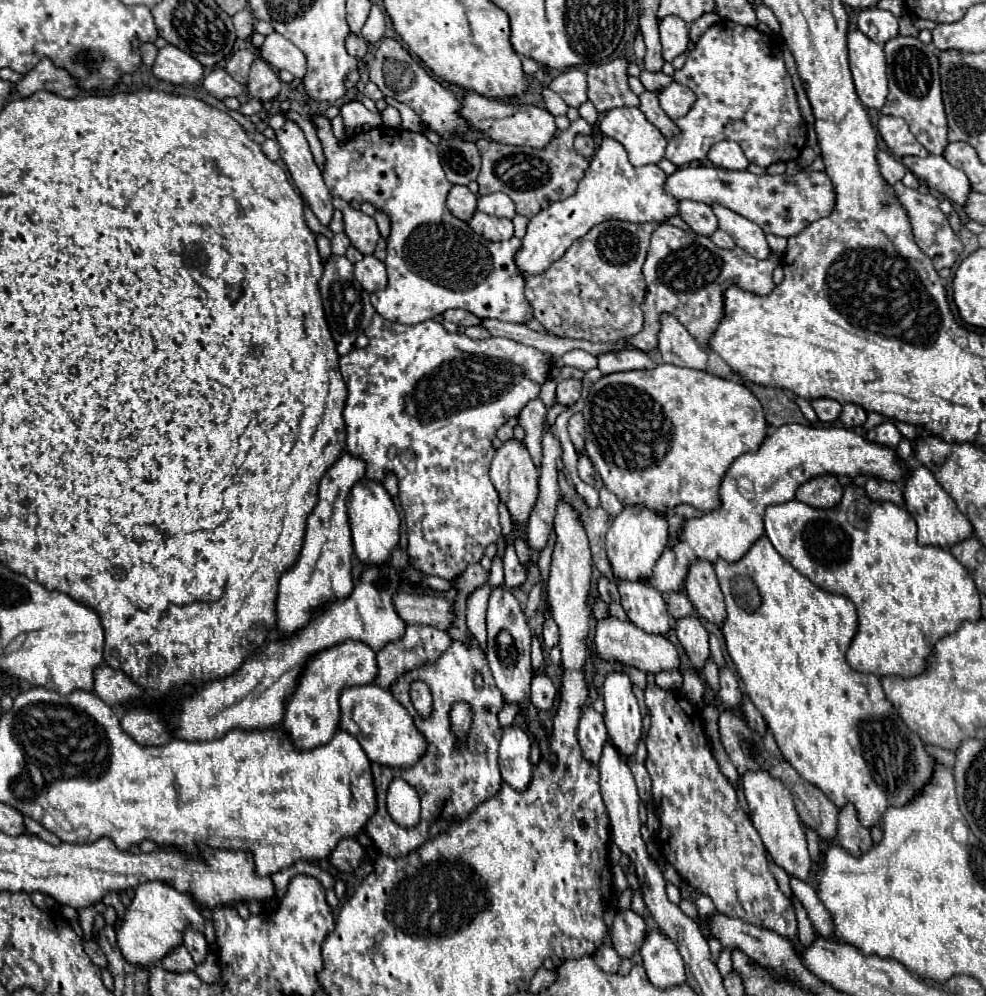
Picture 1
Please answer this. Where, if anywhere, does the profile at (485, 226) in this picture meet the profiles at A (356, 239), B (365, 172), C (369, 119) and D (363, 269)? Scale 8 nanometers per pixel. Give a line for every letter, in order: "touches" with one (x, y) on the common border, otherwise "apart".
A: apart
B: touches (484, 237)
C: apart
D: apart

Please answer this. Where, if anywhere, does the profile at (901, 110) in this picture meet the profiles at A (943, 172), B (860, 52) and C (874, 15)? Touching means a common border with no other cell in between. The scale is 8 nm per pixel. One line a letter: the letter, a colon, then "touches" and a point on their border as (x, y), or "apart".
A: touches (936, 155)
B: touches (884, 52)
C: touches (891, 39)

